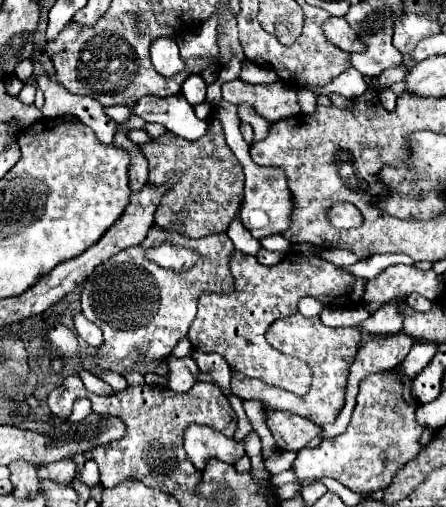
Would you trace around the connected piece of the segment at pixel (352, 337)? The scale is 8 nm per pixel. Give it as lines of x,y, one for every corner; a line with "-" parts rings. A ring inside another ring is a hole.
296,312
288,318
276,320
268,328
266,338
272,348
300,358
312,368
314,382
310,392
306,396
296,396
288,390
278,390
276,386
270,386
256,378
248,378
248,376
242,376
240,372
234,372
230,382
232,394
236,394
242,400
260,400
264,406
274,410
288,410
288,412
300,414
318,426
334,422
344,406
348,370
350,370
350,364
354,362
354,356
360,344
360,332
356,328
328,328
320,322
320,318
306,318
300,312

